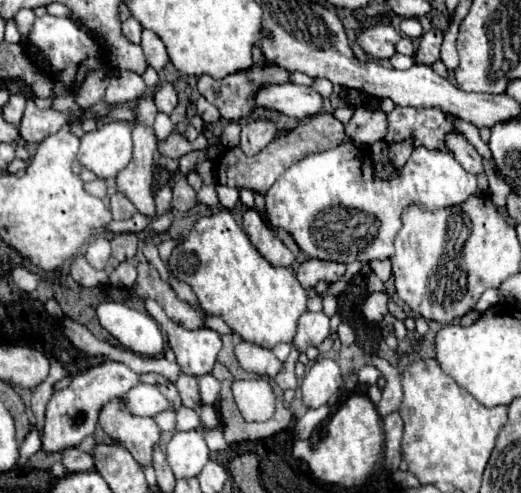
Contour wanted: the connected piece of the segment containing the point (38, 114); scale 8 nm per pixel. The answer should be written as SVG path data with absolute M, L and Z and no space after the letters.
M30 98L26 102L24 118L22 118L18 130L26 144L40 144L44 138L56 134L60 130L60 126L64 124L64 120L68 120L68 114L56 112L52 108L40 110L40 108L36 108L34 100Z

